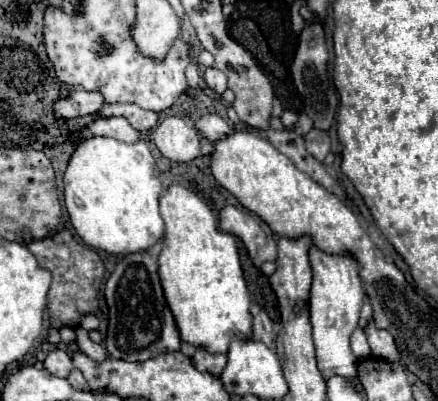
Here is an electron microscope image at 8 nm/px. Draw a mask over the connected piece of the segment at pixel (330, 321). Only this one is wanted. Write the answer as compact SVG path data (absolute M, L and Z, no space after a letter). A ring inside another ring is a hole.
M312 246L310 250L310 264L314 272L312 290L310 290L310 322L312 322L312 334L316 344L316 358L318 368L322 376L328 380L332 376L344 376L348 382L358 382L358 358L354 356L350 348L350 336L354 328L358 326L358 316L364 300L362 282L358 276L356 262L342 254L332 256L326 252L320 252Z

